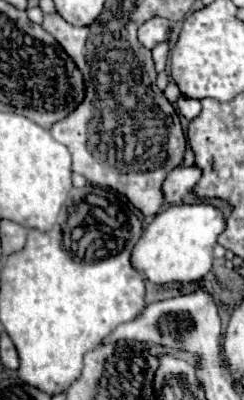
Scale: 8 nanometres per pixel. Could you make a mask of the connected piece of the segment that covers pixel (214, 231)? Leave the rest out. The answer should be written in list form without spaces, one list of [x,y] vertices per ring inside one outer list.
[[[205,201],[169,205],[165,211],[155,215],[153,223],[147,225],[141,239],[133,247],[133,267],[143,271],[151,283],[189,283],[199,281],[213,265],[213,245],[225,231],[225,213]]]

